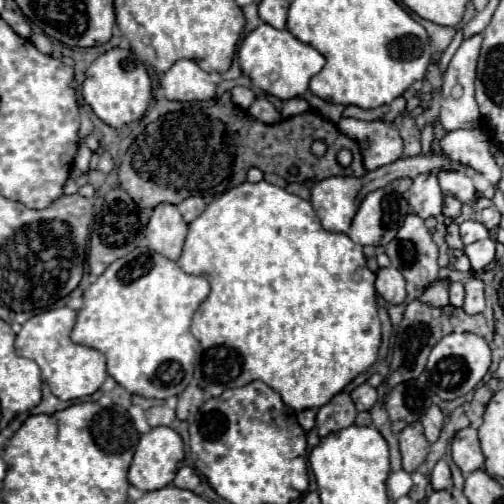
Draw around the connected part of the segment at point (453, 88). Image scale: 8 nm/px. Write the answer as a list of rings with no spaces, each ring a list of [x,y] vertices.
[[[474,35],[472,39],[462,41],[460,49],[452,57],[444,79],[442,79],[442,91],[440,91],[440,123],[446,131],[452,129],[474,129],[480,125],[480,111],[474,99],[474,83],[476,83],[476,61],[480,53],[482,37]]]

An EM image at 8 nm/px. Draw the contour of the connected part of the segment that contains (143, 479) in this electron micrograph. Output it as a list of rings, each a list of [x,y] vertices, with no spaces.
[[[154,427],[150,433],[142,435],[136,445],[134,459],[132,459],[132,465],[128,471],[128,481],[134,487],[138,487],[140,491],[162,489],[172,483],[182,459],[184,459],[184,443],[182,443],[180,435],[170,427]]]

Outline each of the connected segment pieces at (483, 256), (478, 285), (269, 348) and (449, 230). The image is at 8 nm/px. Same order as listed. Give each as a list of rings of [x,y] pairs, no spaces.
[[[480,239],[472,245],[466,245],[464,253],[468,255],[472,269],[484,269],[494,261],[494,241],[492,239]]]
[[[468,279],[464,283],[466,297],[464,297],[464,313],[476,315],[484,311],[484,283],[478,279]]]
[[[246,181],[246,183],[240,183],[238,187],[226,191],[218,199],[214,199],[206,207],[206,211],[200,217],[196,217],[196,221],[192,221],[188,225],[188,237],[186,237],[186,243],[184,243],[184,251],[178,259],[178,265],[190,275],[206,277],[212,285],[212,293],[198,307],[198,311],[194,313],[194,319],[192,319],[192,335],[200,341],[202,351],[204,351],[202,363],[196,371],[196,383],[210,397],[218,397],[224,389],[242,387],[242,385],[252,383],[252,381],[258,379],[258,381],[264,381],[274,391],[278,391],[282,395],[282,401],[294,411],[322,407],[336,393],[340,393],[354,377],[364,373],[378,357],[382,333],[380,333],[380,319],[378,319],[376,291],[374,291],[376,275],[366,267],[362,247],[356,245],[346,233],[324,231],[324,227],[320,225],[320,219],[318,219],[314,207],[310,205],[310,201],[300,199],[296,195],[290,195],[282,187],[276,187],[268,181],[260,181],[260,183],[248,183]]]
[[[450,223],[450,225],[446,227],[446,243],[448,243],[448,247],[454,249],[454,251],[464,249],[464,245],[462,245],[462,241],[460,241],[460,235],[458,235],[458,225],[456,225],[456,223]]]

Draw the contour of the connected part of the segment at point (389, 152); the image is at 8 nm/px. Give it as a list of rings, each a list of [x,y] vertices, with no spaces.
[[[340,119],[338,129],[356,143],[368,143],[368,149],[364,153],[366,171],[378,169],[404,157],[404,139],[400,137],[400,131],[394,121]]]

